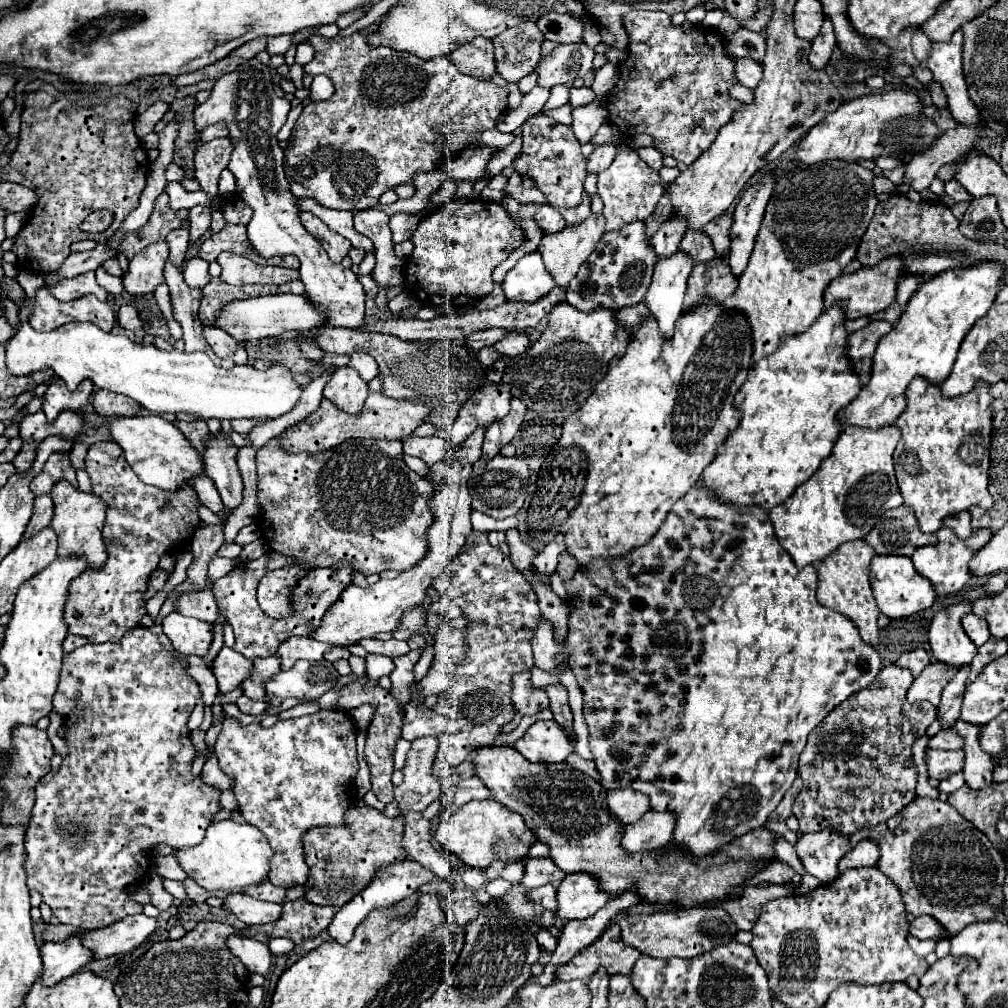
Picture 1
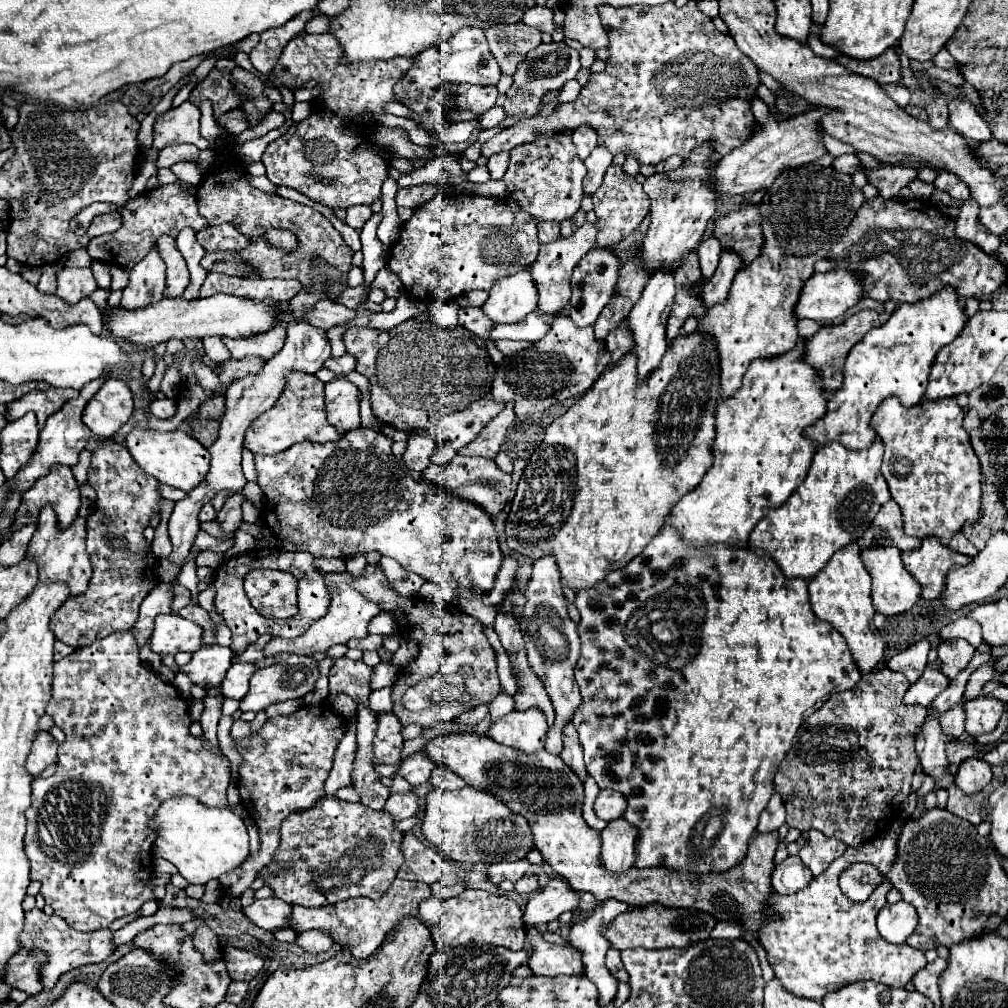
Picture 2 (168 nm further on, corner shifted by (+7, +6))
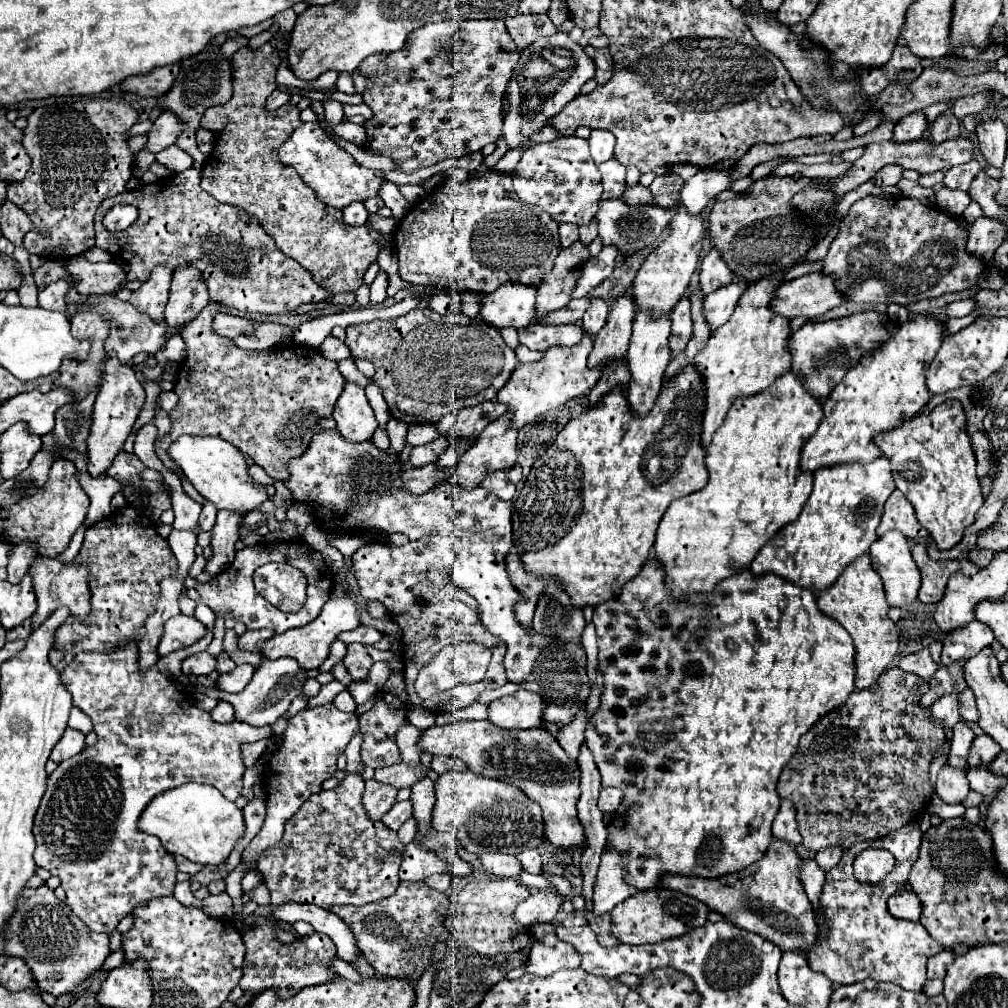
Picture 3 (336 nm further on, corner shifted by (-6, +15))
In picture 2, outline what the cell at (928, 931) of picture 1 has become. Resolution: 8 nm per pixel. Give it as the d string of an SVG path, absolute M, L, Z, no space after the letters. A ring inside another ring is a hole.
M886 904L878 914L878 932L892 944L904 944L918 926L916 910L906 904Z

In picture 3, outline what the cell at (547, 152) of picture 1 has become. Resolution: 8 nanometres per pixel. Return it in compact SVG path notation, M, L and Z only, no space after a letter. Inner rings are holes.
M561 137L557 141L537 143L523 153L513 171L513 187L521 201L539 205L557 223L589 225L599 211L601 177L595 161L591 161L589 143L579 137Z

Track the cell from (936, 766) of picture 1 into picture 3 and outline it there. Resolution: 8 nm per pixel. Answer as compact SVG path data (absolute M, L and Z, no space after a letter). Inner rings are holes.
M979 735L975 737L973 745L971 745L971 753L969 753L969 765L971 767L979 767L979 765L991 765L991 761L1001 753L1003 749L999 749L999 745L995 741L991 741L991 737L987 735Z

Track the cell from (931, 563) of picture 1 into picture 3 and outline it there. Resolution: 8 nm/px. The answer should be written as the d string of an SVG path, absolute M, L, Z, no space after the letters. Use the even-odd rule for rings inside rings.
M913 545L911 553L921 571L921 589L919 589L919 597L917 597L921 603L939 603L945 593L947 581L953 573L963 573L967 577L973 577L979 571L975 565L971 565L969 559L963 559L963 561L953 559L947 563L933 561L927 555L925 545Z

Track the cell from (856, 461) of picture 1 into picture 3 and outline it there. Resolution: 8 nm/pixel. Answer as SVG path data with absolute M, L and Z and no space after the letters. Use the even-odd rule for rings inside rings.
M877 457L869 465L861 463L843 463L835 465L831 469L819 469L813 475L813 491L807 499L801 515L797 521L783 527L755 557L751 565L751 573L755 577L775 573L783 577L785 581L791 581L793 585L799 585L801 589L811 589L813 593L821 593L829 589L837 577L845 571L849 563L853 563L857 557L865 555L871 547L871 543L877 539L877 527L881 521L883 505L887 497L895 491L895 481L891 475L891 463L887 457Z

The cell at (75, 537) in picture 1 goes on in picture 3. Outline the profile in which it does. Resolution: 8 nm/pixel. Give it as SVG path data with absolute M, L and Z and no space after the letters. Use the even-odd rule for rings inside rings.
M37 557L35 563L29 569L29 575L33 579L33 589L37 595L37 611L31 617L31 627L35 629L35 625L41 625L51 613L55 613L55 609L59 609L59 605L67 605L71 617L75 617L77 621L83 621L87 617L87 613L91 611L91 591L87 585L87 569L81 565L63 565L59 563L59 559L47 559L47 557Z

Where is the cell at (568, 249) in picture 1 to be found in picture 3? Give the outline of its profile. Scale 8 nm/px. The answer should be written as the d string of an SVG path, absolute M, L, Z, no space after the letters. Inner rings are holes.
M575 243L569 249L561 249L553 271L537 289L535 319L545 317L551 311L563 309L571 301L571 289L577 283L581 267L589 259L589 249L583 243Z

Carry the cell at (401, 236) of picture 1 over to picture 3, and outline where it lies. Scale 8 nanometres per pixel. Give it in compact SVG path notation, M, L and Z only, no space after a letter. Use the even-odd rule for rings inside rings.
M383 182L379 196L385 205L391 209L392 215L398 220L403 218L403 212L407 213L411 208L411 204L403 198L397 185L392 182Z

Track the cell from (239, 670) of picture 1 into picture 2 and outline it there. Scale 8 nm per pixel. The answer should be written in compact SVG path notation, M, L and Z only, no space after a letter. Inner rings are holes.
M204 646L198 652L192 654L192 660L182 666L182 672L188 674L188 678L202 686L202 688L214 688L222 684L222 678L226 676L226 670L232 664L232 650L226 646Z

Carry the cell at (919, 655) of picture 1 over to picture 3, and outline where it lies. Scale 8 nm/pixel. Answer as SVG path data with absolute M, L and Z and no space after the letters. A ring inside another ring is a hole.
M921 649L917 653L911 653L907 657L903 657L899 661L899 669L903 669L905 673L913 673L917 677L921 677L923 681L929 681L933 677L933 673L937 671L937 663L933 663L929 649Z

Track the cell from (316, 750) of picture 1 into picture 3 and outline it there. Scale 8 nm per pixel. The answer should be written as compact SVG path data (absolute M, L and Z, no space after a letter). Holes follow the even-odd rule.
M333 703L303 709L287 721L287 729L283 733L283 745L269 759L269 771L265 771L263 783L267 789L267 817L261 831L253 837L253 841L243 851L243 863L251 869L251 863L269 847L281 841L283 825L287 819L299 811L299 807L313 795L321 791L321 783L335 775L337 757L343 755L351 737L359 731L359 721L355 713L343 713Z

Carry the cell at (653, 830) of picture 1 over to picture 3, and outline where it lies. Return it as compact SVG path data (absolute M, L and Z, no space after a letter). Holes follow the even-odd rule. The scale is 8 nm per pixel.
M605 849L593 893L593 911L599 915L609 913L617 903L625 901L633 893L637 893L637 889L625 883L619 853L611 853Z

